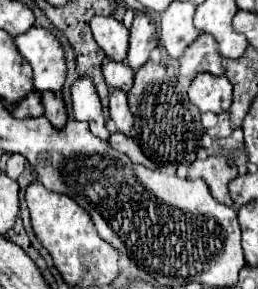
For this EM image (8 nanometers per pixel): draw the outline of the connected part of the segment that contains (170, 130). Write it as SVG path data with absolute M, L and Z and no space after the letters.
M147 62L135 72L135 84L129 98L129 108L135 118L135 132L143 154L155 164L183 164L189 166L195 162L195 154L201 148L201 138L205 128L199 120L199 110L187 98L189 80L187 78L171 78L167 76L167 68L161 64Z

